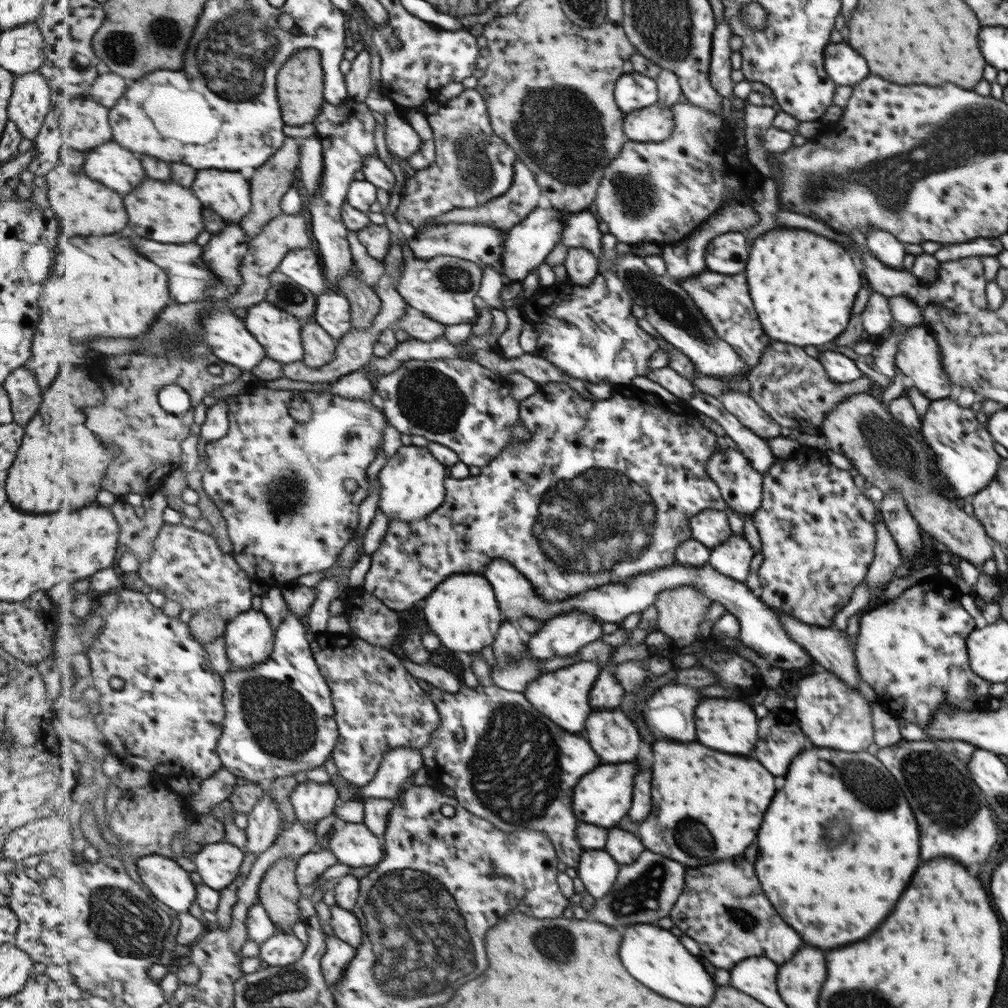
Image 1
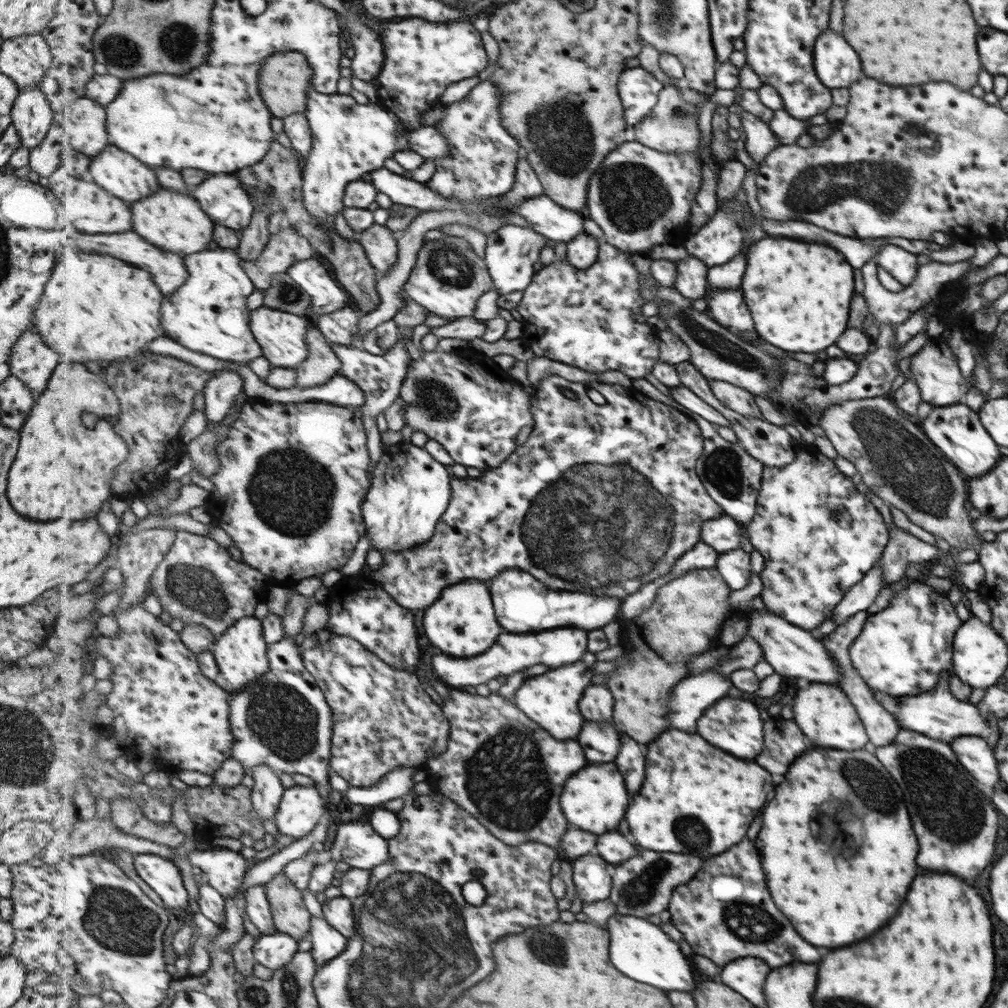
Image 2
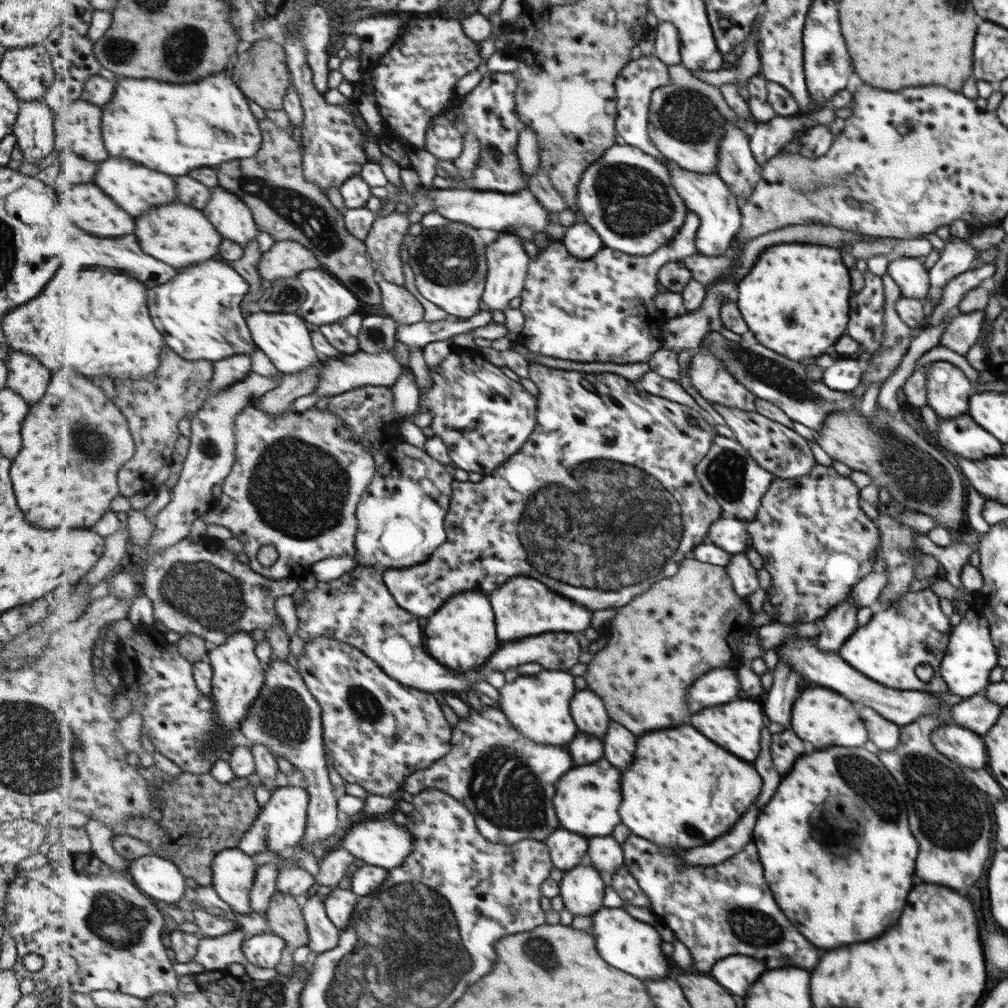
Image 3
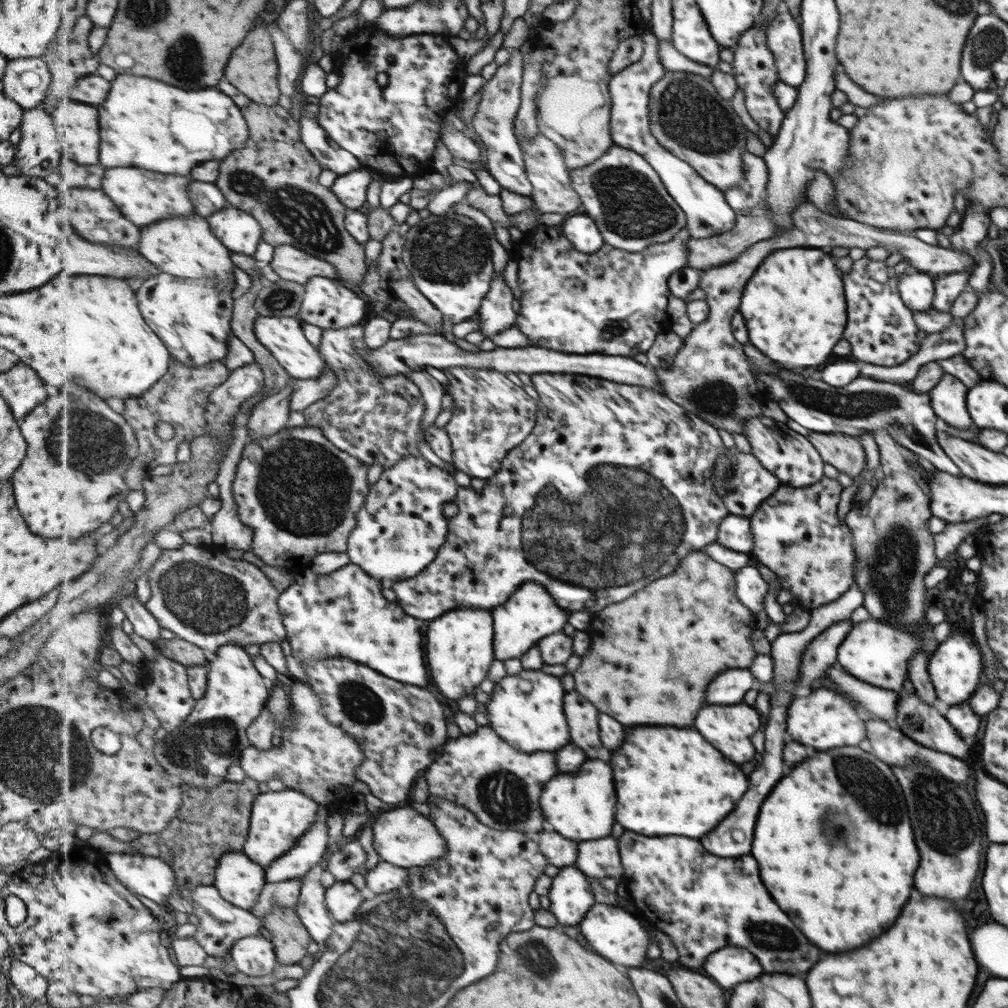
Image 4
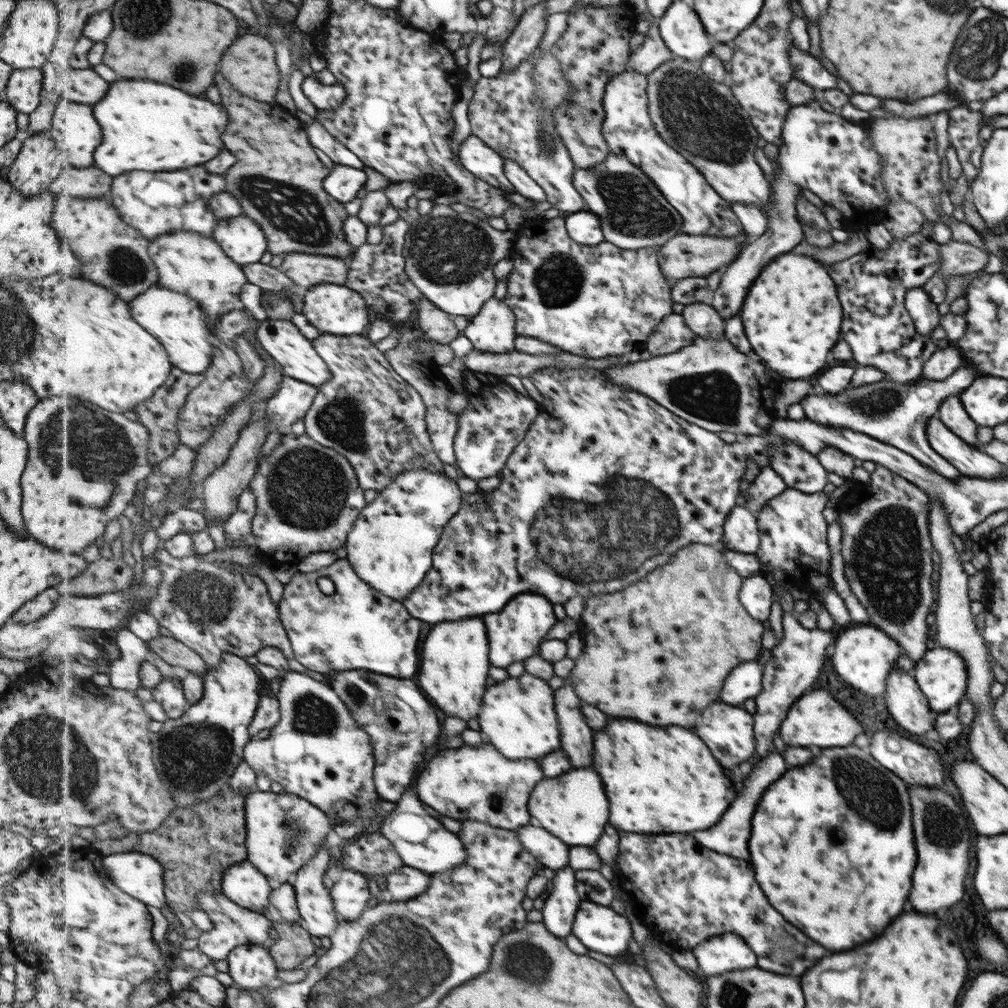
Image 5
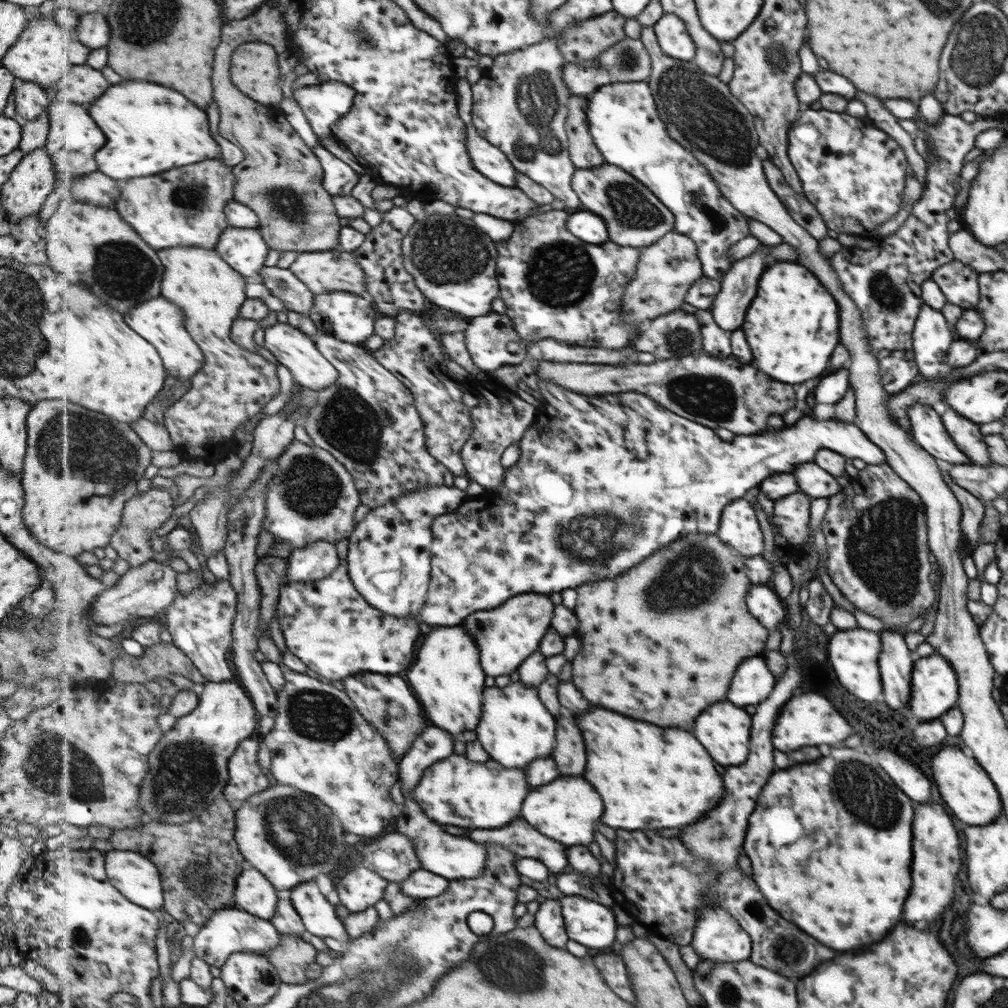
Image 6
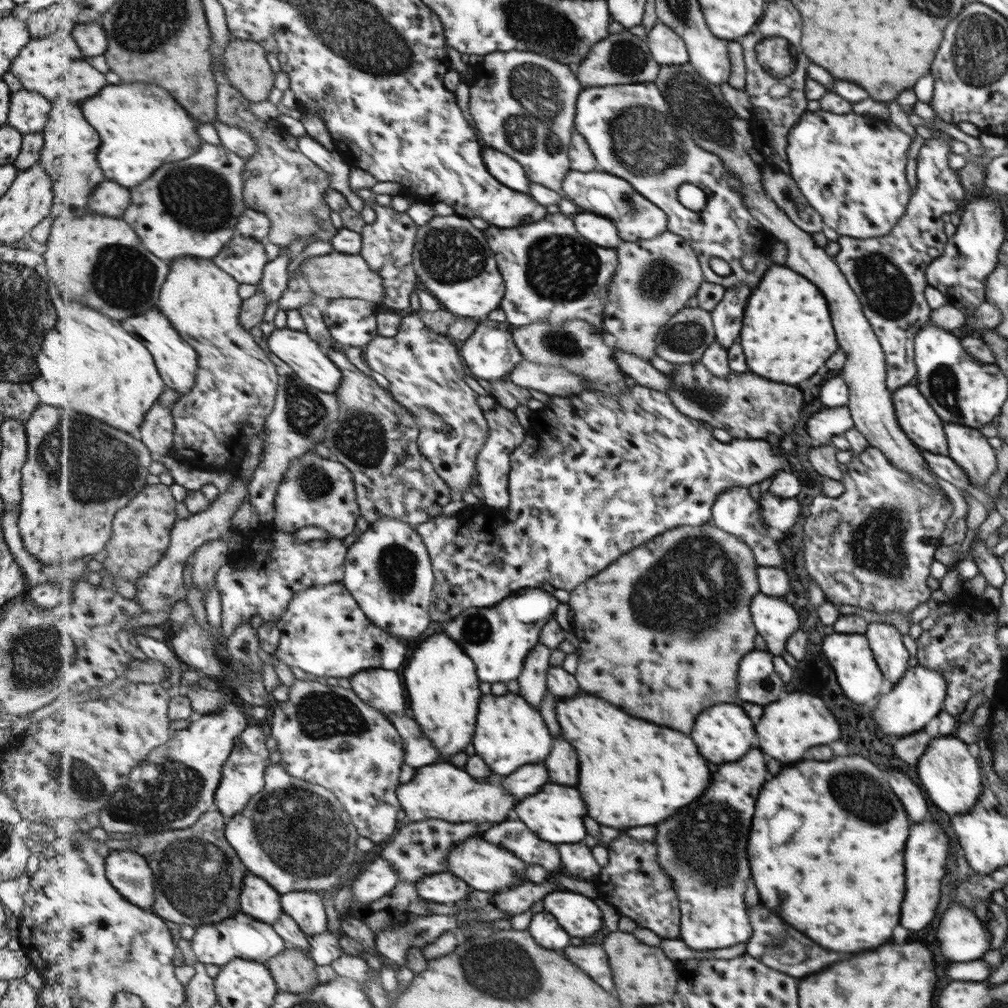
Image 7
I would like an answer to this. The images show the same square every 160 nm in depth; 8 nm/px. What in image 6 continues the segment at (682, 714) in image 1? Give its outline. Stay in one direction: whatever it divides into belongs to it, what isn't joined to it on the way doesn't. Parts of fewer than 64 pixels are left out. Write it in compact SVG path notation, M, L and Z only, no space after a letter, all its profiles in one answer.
M755 655L744 659L735 670L726 700L735 706L755 706L771 692L776 678L765 666L763 657Z

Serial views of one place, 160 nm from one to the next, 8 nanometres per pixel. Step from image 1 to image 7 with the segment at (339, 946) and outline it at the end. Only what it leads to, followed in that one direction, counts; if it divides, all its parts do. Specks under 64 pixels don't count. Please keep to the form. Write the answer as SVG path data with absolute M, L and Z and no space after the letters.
M295 891L282 895L284 912L296 918L308 935L329 930L329 916L323 904L324 895L315 891Z

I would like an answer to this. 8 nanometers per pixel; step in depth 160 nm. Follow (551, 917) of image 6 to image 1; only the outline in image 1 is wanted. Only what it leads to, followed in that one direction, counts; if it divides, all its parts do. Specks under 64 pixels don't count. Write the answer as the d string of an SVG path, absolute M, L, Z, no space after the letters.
M605 849L586 850L576 870L587 892L600 899L616 884L621 867L622 864Z

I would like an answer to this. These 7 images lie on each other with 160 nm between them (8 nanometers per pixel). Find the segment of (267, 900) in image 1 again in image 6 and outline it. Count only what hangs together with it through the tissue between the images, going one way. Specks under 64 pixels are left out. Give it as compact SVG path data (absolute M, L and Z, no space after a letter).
M280 933L280 945L268 957L277 967L283 983L306 983L305 970L317 958L316 946L305 942L301 935Z

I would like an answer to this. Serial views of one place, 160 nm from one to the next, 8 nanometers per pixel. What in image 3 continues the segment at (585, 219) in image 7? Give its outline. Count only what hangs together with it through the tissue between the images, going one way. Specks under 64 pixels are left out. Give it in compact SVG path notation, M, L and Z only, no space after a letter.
M575 221L569 226L563 242L566 244L569 253L585 260L595 257L605 248L600 234L586 221Z

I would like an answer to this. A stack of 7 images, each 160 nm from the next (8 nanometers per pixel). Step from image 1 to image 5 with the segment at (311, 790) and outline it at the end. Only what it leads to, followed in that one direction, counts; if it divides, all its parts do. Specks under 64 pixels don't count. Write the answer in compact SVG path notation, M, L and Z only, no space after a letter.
M256 790L248 796L246 802L248 860L263 874L279 880L281 884L285 884L293 872L297 874L317 856L318 850L325 846L321 842L326 840L327 835L329 836L331 825L335 823L333 818L320 807L305 800L305 798L289 793L275 794L275 792Z

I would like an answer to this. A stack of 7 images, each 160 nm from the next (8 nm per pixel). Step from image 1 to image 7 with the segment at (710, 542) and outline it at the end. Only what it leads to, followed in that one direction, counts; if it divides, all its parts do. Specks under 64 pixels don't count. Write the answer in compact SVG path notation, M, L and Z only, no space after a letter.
M730 486L726 488L726 492L720 494L713 505L713 519L712 523L724 530L727 534L732 534L735 538L741 539L756 559L759 566L772 566L781 568L783 566L783 556L779 553L777 542L774 541L767 533L767 528L764 528L759 515L757 514L758 503L751 500L749 496L749 488L747 486Z

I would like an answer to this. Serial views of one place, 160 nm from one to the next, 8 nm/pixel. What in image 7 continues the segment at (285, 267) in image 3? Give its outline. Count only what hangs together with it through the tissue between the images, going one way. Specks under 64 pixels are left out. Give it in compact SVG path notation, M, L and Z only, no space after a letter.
M332 250L325 256L309 258L301 271L307 277L305 287L315 294L324 296L330 300L336 298L360 298L367 302L373 302L382 309L386 290L384 279L377 272L369 268L369 264L359 254L342 254Z

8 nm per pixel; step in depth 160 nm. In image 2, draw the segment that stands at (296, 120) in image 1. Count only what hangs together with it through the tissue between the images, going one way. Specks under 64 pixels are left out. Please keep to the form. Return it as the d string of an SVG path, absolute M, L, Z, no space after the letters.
M289 51L272 54L261 70L260 89L265 102L275 117L284 119L287 116L308 111L310 84L314 80L314 68L305 54Z

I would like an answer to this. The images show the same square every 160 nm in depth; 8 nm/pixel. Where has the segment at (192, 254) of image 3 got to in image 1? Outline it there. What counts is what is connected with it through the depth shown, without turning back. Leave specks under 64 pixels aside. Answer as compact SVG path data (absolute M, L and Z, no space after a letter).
M147 178L143 186L135 188L133 194L125 196L125 206L129 210L129 224L139 236L149 240L157 240L163 244L193 243L206 230L204 213L201 214L204 207L201 200L189 188L183 188L169 180L163 182Z

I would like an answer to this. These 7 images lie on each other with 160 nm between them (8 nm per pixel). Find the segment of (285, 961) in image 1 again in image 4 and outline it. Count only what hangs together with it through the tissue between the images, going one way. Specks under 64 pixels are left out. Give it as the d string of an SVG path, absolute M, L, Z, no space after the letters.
M262 935L248 936L237 941L230 950L235 970L249 976L265 976L280 966L272 939Z

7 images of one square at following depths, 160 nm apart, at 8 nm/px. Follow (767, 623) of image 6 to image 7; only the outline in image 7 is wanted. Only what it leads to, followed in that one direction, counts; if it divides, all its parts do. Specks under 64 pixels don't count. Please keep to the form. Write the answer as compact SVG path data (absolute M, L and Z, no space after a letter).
M761 592L751 600L751 617L768 652L775 656L781 656L785 641L800 625L796 610L791 605Z

